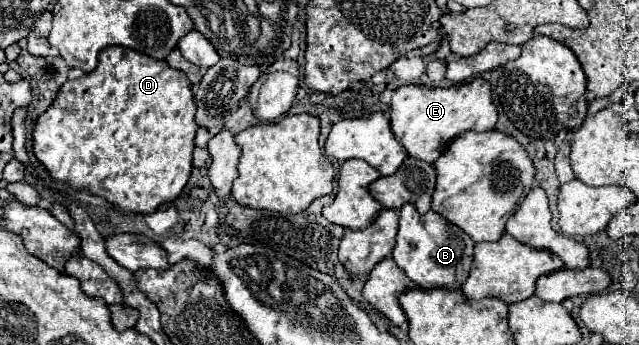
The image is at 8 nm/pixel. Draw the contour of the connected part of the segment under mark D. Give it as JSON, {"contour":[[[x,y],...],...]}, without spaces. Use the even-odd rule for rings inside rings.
{"contour":[[[106,47],[98,57],[98,67],[94,69],[94,73],[86,73],[76,81],[66,81],[62,85],[62,89],[58,91],[58,97],[54,99],[54,103],[38,117],[38,121],[34,125],[34,133],[32,133],[32,139],[34,139],[34,149],[32,151],[34,151],[36,159],[46,167],[46,171],[50,173],[50,177],[54,181],[62,181],[62,183],[66,183],[70,187],[76,187],[76,189],[88,189],[90,193],[106,199],[114,209],[118,209],[124,215],[128,215],[128,213],[148,215],[148,213],[154,213],[162,203],[174,201],[180,195],[180,191],[184,189],[184,185],[190,177],[194,133],[196,133],[196,127],[198,127],[196,121],[194,121],[194,115],[196,115],[196,103],[194,103],[194,95],[192,95],[190,81],[186,79],[186,75],[174,71],[172,67],[166,67],[164,61],[150,59],[150,57],[146,57],[142,53],[136,53],[132,49]]]}

